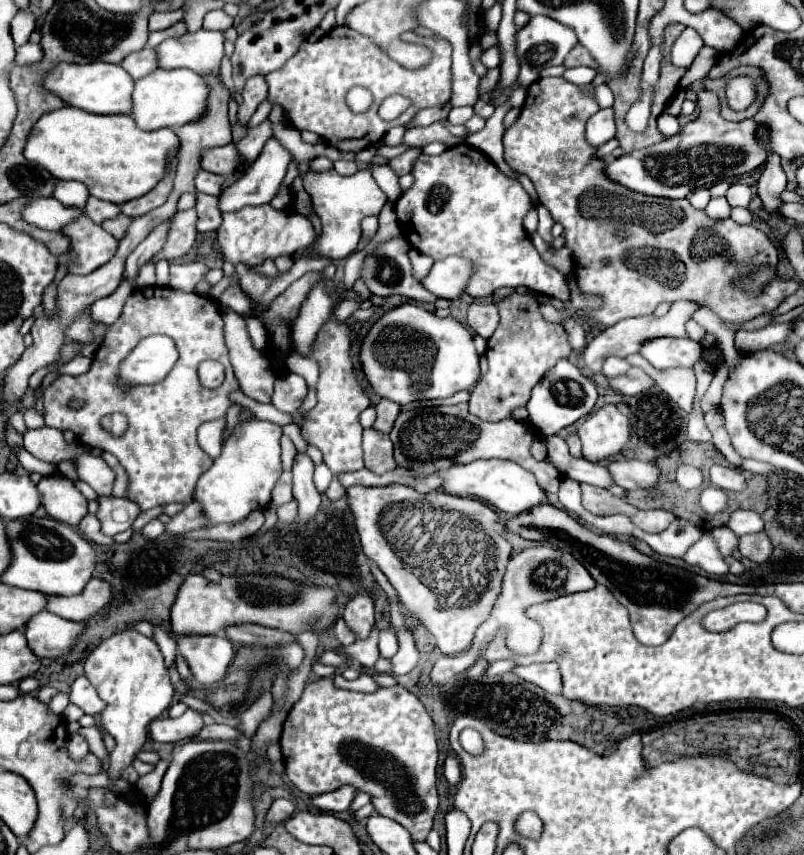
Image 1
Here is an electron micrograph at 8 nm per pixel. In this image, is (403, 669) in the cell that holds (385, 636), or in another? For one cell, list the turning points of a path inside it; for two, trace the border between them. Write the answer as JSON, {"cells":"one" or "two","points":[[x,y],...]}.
{"cells":"two","points":[[390,660],[391,657],[393,657],[393,655],[398,651],[399,648],[398,639],[395,635],[395,632]]}

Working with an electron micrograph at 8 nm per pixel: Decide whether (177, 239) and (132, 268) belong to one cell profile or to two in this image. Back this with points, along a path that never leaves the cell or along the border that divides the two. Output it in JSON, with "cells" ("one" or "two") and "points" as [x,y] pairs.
{"cells":"two","points":[[150,262],[150,260],[163,248],[164,242],[167,240],[168,226],[170,220]]}

